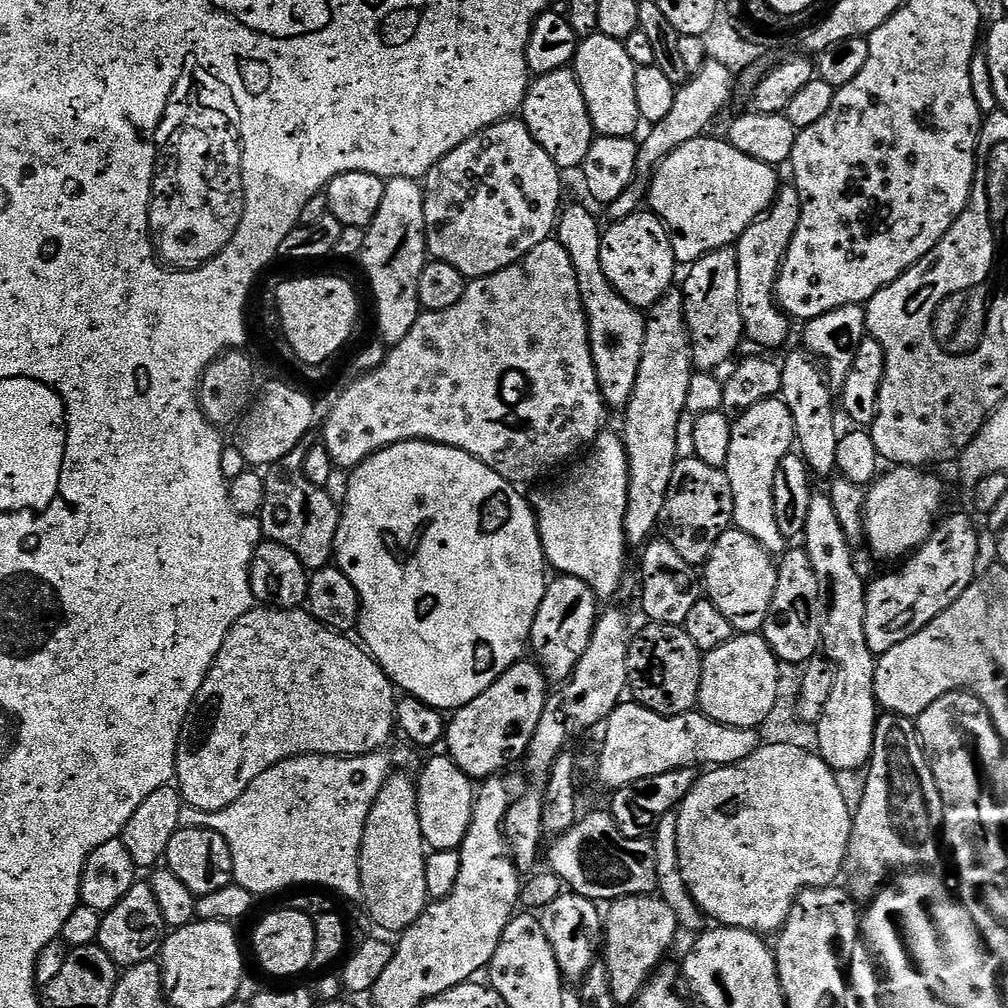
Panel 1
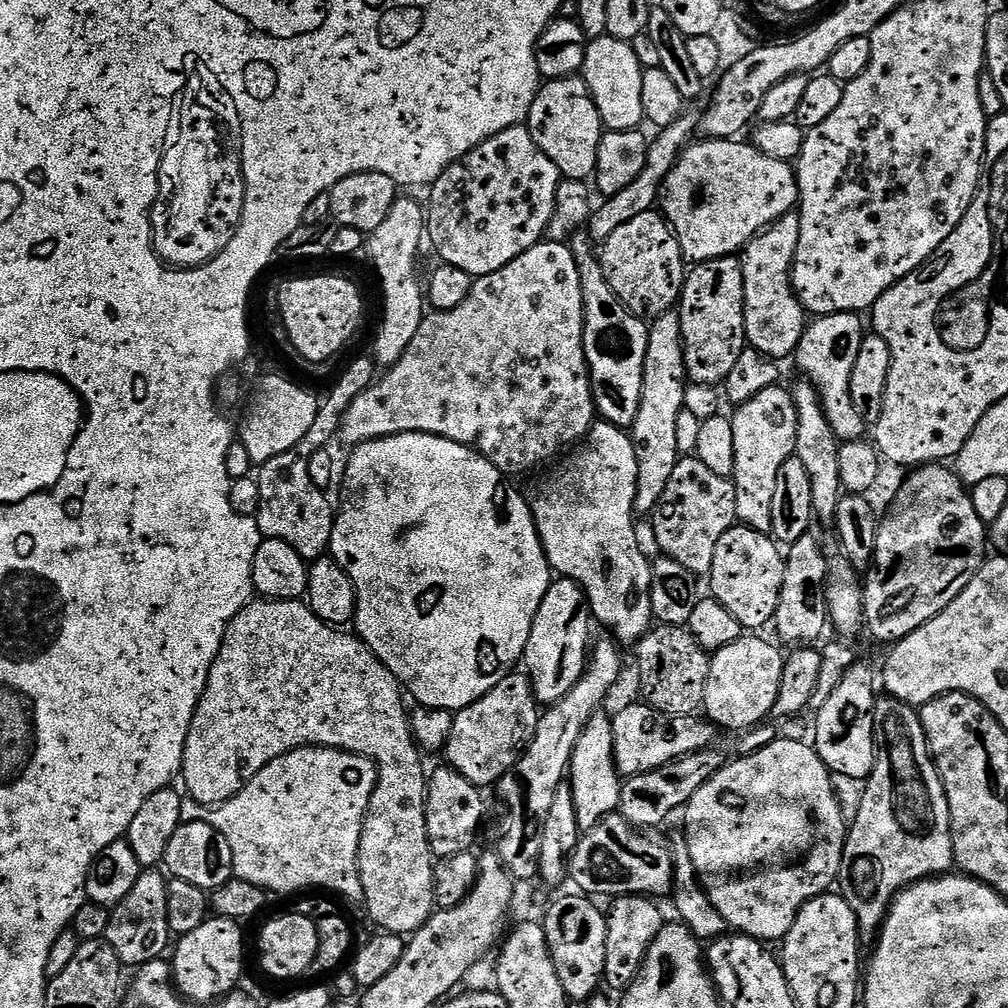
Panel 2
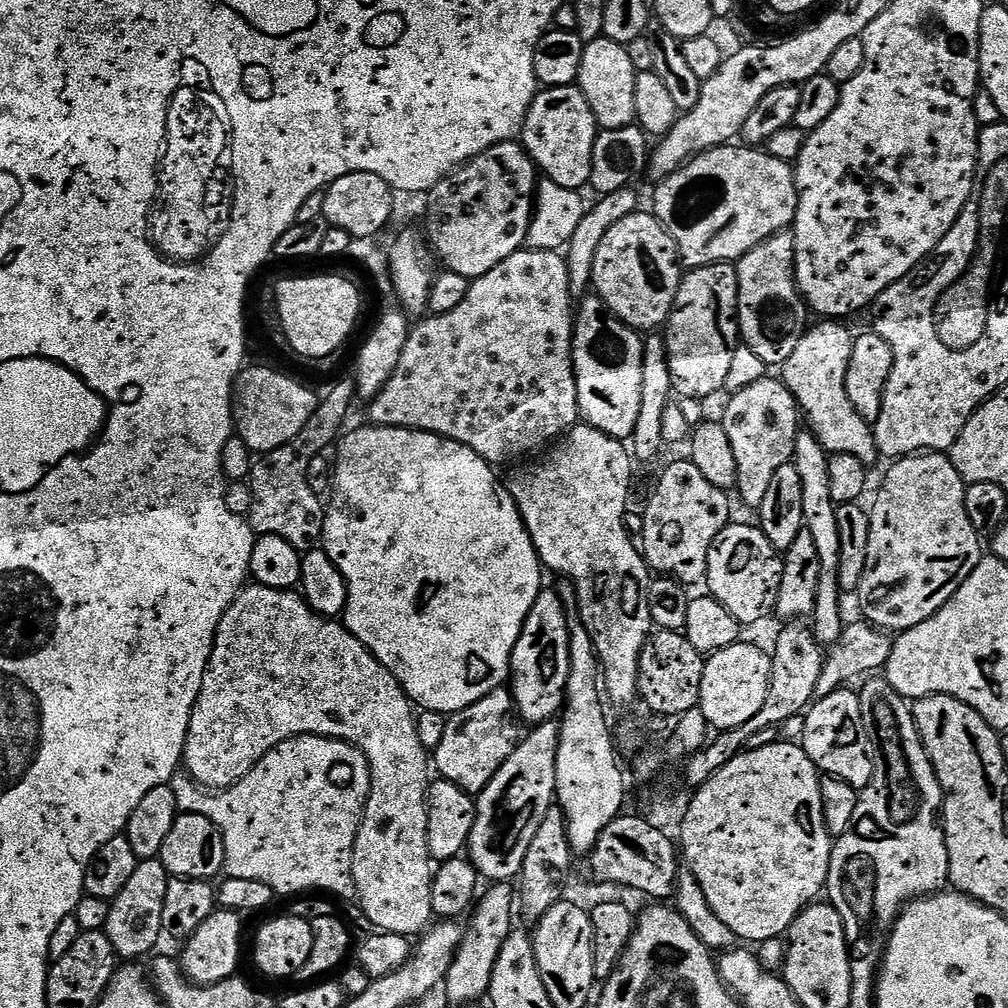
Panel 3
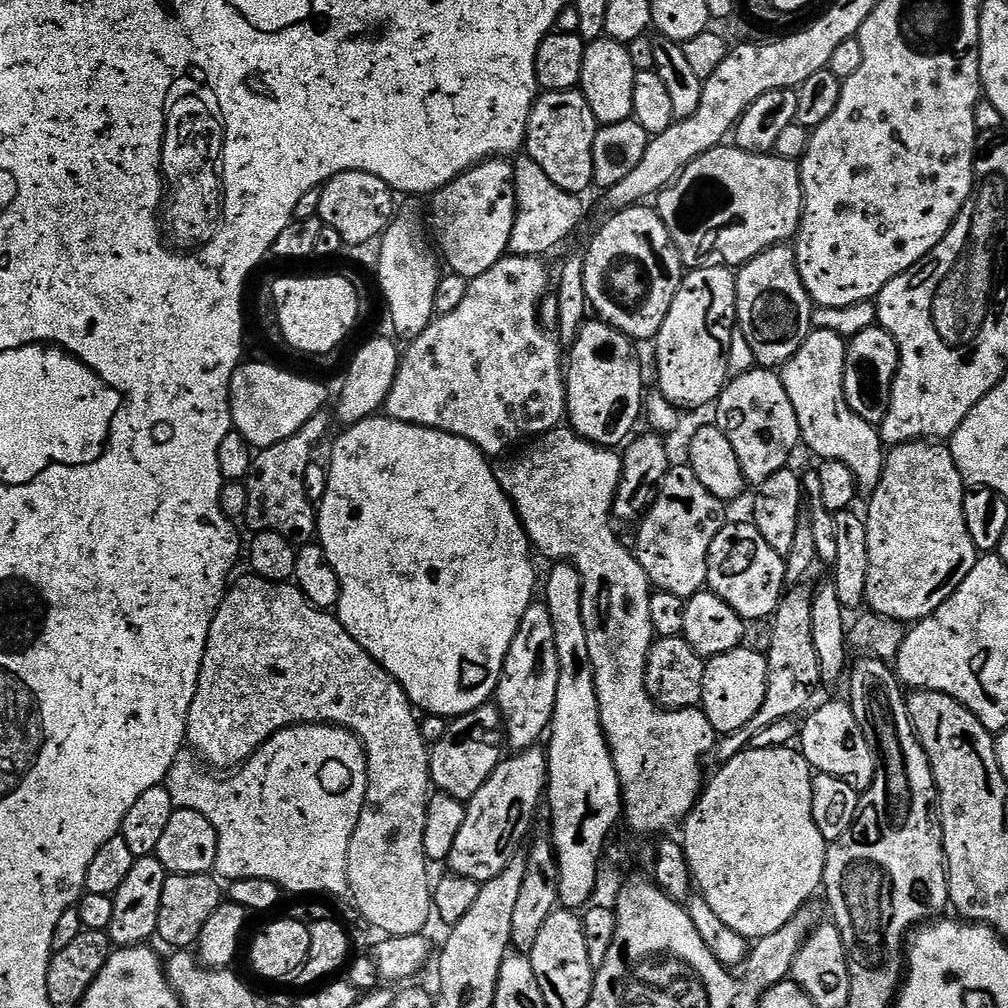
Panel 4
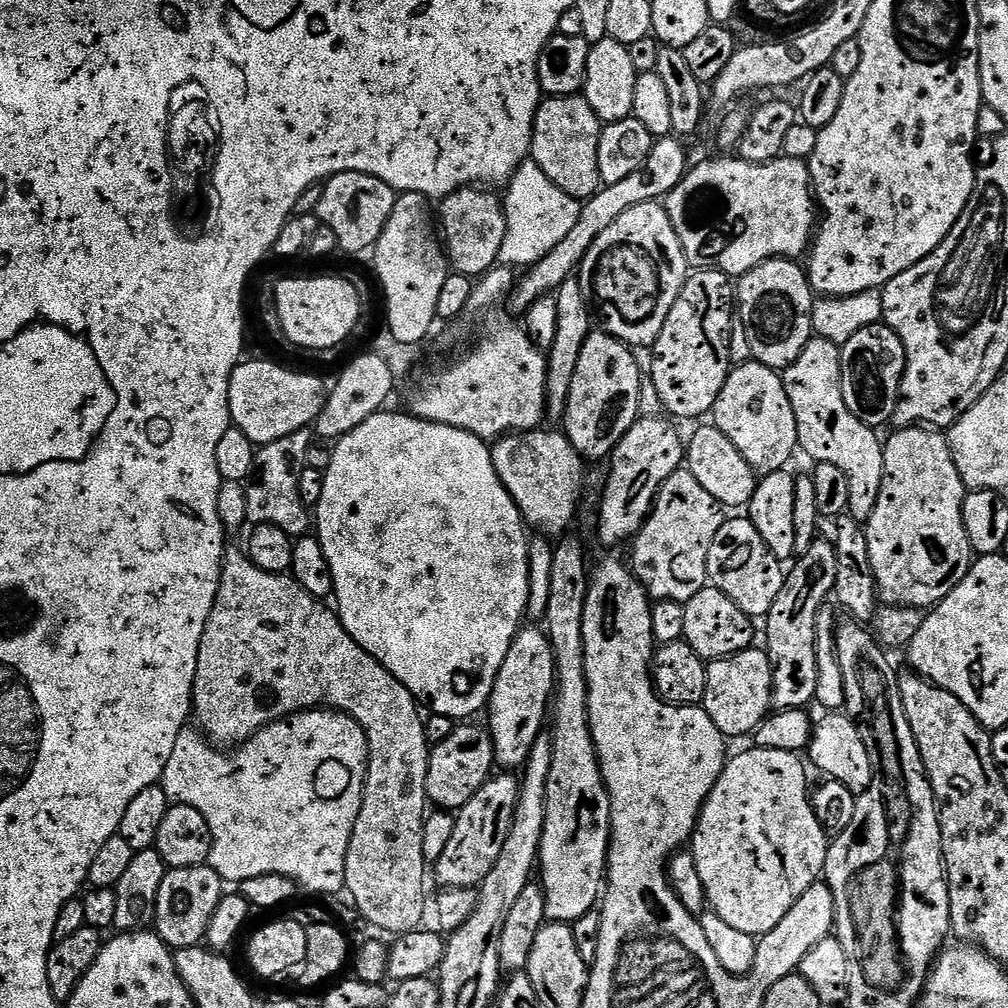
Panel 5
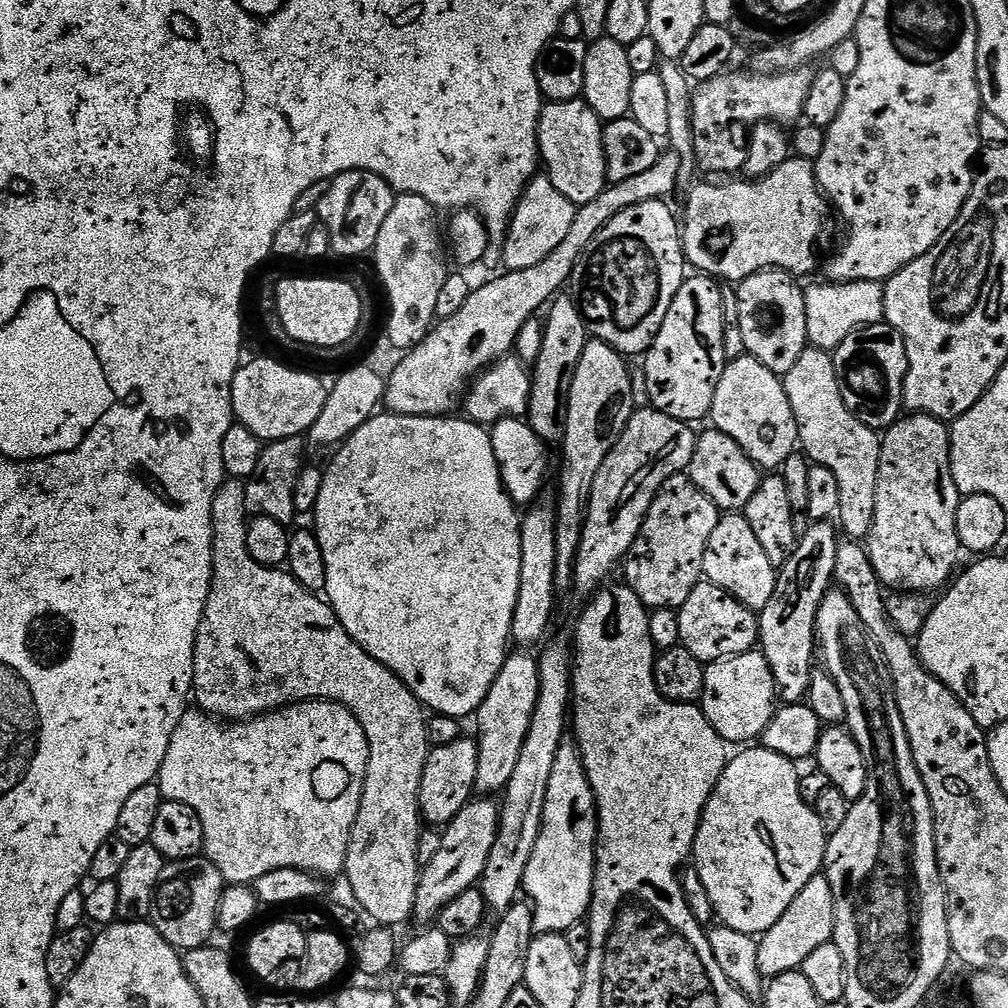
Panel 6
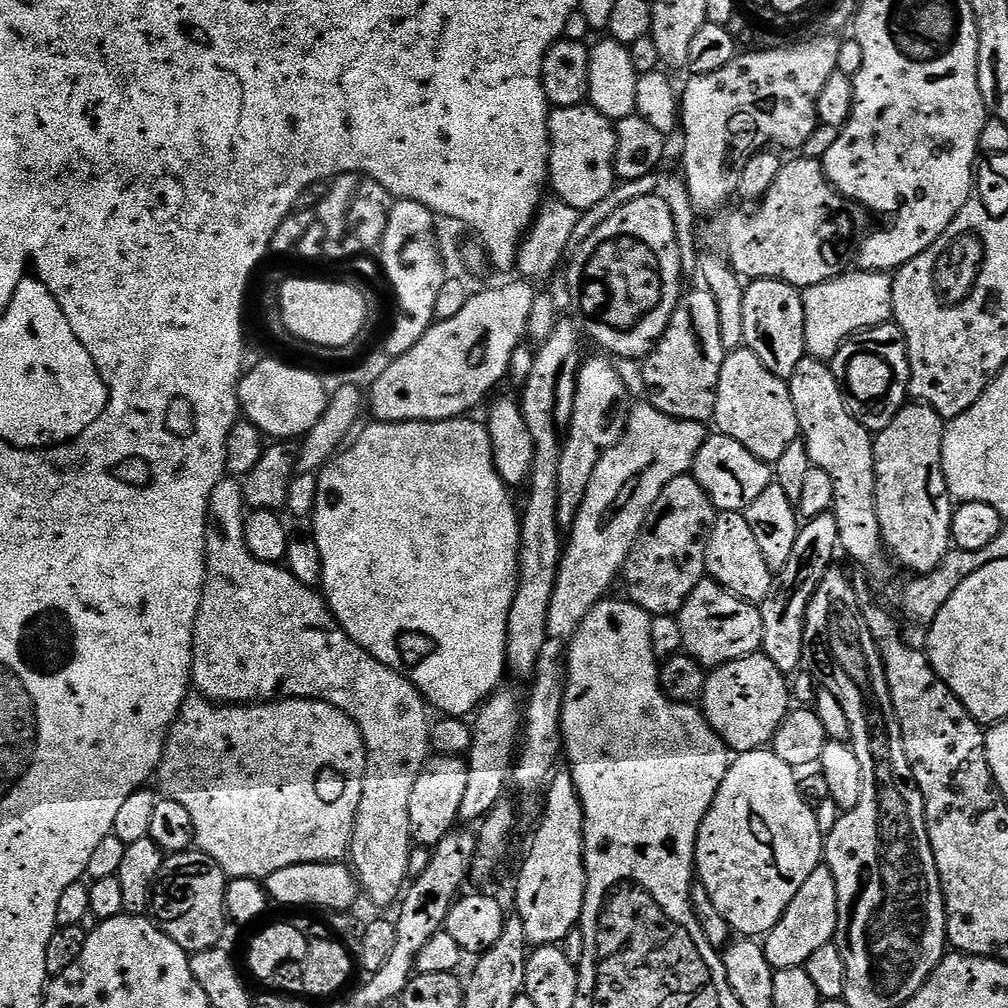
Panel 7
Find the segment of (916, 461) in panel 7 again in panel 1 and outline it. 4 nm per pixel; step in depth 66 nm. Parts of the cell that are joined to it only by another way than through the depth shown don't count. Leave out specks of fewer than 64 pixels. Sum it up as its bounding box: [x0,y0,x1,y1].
[864,516,980,654]

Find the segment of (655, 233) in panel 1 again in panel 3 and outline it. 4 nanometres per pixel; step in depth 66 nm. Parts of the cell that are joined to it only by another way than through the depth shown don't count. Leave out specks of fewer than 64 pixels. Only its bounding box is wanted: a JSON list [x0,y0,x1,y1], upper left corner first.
[591,211,682,334]

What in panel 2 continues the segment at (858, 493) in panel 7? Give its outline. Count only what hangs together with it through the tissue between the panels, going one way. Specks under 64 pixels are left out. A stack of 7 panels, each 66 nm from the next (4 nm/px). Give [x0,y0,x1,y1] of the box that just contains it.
[794,312,866,441]

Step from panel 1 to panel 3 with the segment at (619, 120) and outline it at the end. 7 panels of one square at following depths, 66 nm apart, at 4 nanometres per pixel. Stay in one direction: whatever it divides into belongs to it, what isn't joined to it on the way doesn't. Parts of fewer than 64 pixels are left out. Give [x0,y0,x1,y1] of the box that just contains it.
[578,38,636,129]

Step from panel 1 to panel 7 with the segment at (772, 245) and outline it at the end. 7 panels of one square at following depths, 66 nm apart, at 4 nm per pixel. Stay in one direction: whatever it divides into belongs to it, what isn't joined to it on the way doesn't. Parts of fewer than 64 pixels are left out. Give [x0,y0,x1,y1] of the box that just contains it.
[742,280,806,380]

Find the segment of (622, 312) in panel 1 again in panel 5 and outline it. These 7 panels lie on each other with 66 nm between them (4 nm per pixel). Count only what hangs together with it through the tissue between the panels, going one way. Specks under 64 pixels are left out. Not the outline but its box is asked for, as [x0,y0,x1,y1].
[562,330,642,461]

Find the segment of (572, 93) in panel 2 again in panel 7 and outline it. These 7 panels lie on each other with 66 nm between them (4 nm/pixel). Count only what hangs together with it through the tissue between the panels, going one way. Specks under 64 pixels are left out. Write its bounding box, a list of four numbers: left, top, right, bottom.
[548,102,618,213]

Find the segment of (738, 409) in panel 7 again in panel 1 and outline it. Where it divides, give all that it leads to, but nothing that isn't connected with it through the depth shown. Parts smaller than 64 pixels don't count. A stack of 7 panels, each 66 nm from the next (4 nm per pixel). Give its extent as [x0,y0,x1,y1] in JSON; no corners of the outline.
[726,399,795,554]

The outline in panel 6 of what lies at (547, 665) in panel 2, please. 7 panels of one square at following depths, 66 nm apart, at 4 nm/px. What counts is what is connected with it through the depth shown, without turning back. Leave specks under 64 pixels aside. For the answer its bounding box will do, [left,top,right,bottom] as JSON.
[474,650,540,794]

